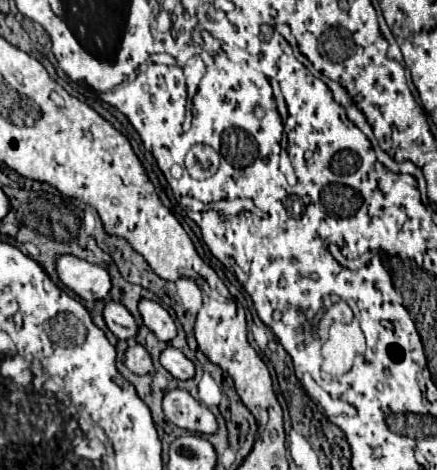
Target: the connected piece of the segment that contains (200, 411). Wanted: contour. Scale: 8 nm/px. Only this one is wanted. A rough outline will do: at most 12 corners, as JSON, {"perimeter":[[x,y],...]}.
{"perimeter":[[183,389],[165,393],[163,411],[187,431],[213,435],[215,415]]}

